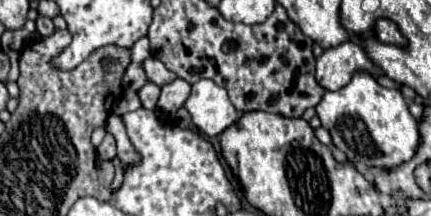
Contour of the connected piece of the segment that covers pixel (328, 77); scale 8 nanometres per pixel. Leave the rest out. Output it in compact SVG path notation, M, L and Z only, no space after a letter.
M347 41L333 49L327 49L317 59L317 83L325 91L343 89L357 71L385 75L385 71L369 59L363 45L355 41Z

